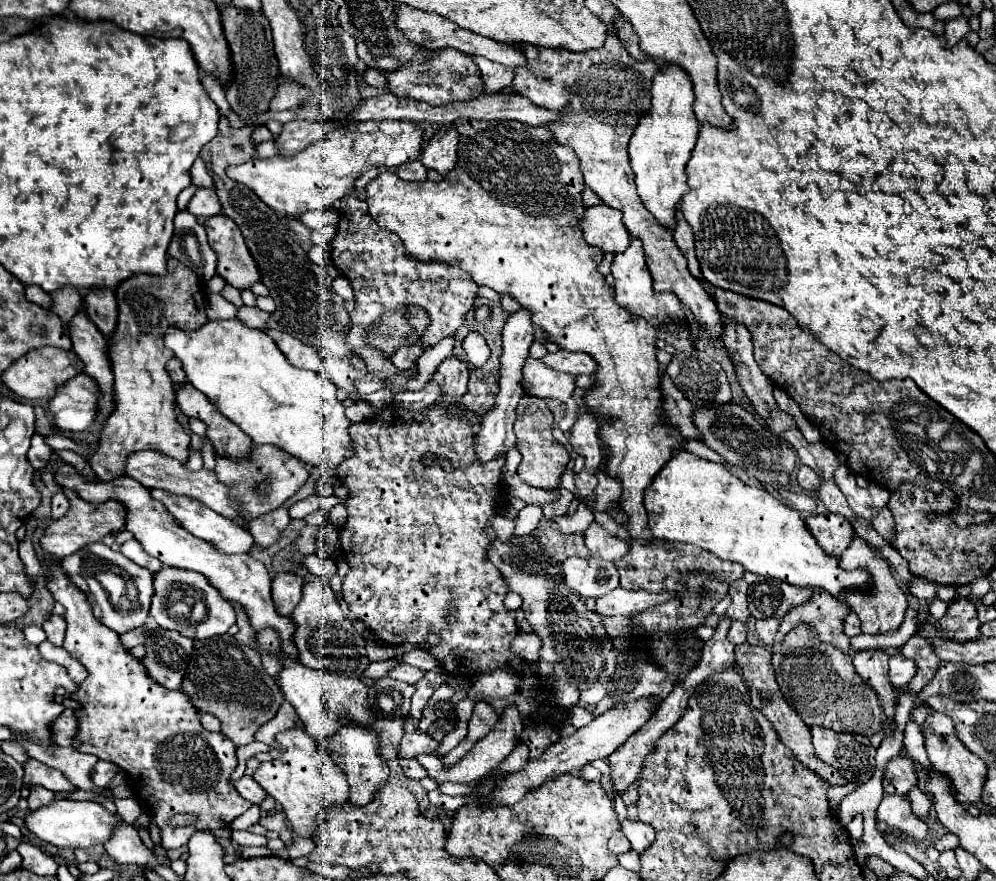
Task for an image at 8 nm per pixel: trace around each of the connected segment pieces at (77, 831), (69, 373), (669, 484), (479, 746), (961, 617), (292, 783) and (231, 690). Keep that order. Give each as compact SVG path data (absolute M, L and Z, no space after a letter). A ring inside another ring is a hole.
M68 799L68 801L52 801L46 807L30 811L24 817L24 825L34 837L38 837L44 843L50 843L56 847L70 847L70 849L82 847L84 849L92 845L104 845L114 831L116 817L118 815L108 813L96 801L70 801Z
M42 347L36 351L28 351L28 355L20 357L16 363L12 363L10 371L4 373L4 385L22 399L50 399L50 395L54 395L56 387L64 385L64 381L72 379L78 373L82 373L82 363L74 351ZM52 353L64 353L64 355L52 355Z
M678 451L646 489L644 505L654 537L698 545L720 559L740 563L760 577L774 577L798 587L820 587L832 597L846 591L870 591L872 575L864 569L842 571L840 561L820 549L796 509L786 507L762 487L748 487L724 465Z
M510 705L510 707L506 707L504 713L500 715L496 727L494 727L486 737L482 737L482 739L470 749L470 753L468 753L464 759L460 759L460 763L456 763L454 767L450 767L450 769L444 767L442 759L438 759L438 757L434 757L434 755L418 755L416 761L428 771L428 777L432 777L434 781L440 781L440 783L456 782L468 785L472 783L472 781L476 781L476 779L488 775L488 771L490 771L492 767L500 765L500 763L512 753L514 745L520 741L520 739L516 739L516 737L520 737L520 733L522 733L522 719L520 719L520 713L518 713L518 709L516 709L514 705Z
M970 599L954 601L944 617L940 619L940 629L946 639L956 643L966 643L980 637L980 621L976 617L976 605Z
M288 729L278 735L278 751L280 757L276 761L260 763L254 771L254 779L270 797L276 799L276 803L282 805L294 833L304 839L314 839L320 827L320 815L330 807L344 805L348 801L350 787L344 771L340 771L340 767L336 767L336 763L316 747L316 741L306 729Z
M228 633L200 641L200 661L188 663L182 689L198 711L218 717L222 723L222 733L240 745L252 743L258 727L274 719L284 701L280 687L264 671L260 653L240 645Z

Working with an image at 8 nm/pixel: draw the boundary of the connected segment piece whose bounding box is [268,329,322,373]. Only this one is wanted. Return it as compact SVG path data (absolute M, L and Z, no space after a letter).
M272 329L272 331L268 331L268 335L274 339L274 343L278 345L278 349L284 353L284 357L294 367L298 367L298 369L310 369L310 371L320 373L322 359L320 359L320 355L312 347L300 343L298 339L292 339L292 335L282 333L282 331L274 331Z

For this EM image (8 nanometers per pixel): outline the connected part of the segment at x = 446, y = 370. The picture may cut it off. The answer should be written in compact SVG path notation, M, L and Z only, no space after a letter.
M448 357L440 363L432 381L442 387L444 397L460 401L468 391L468 387L466 387L468 377L470 377L470 371L468 371L466 361L458 359L458 357Z

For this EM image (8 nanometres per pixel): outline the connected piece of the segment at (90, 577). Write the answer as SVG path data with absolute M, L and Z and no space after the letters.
M102 541L92 543L92 547L84 547L84 551L76 551L76 555L68 555L60 565L68 579L86 595L94 617L102 625L122 635L146 623L150 599L154 595L154 579L144 567L132 563L120 551L112 551Z

